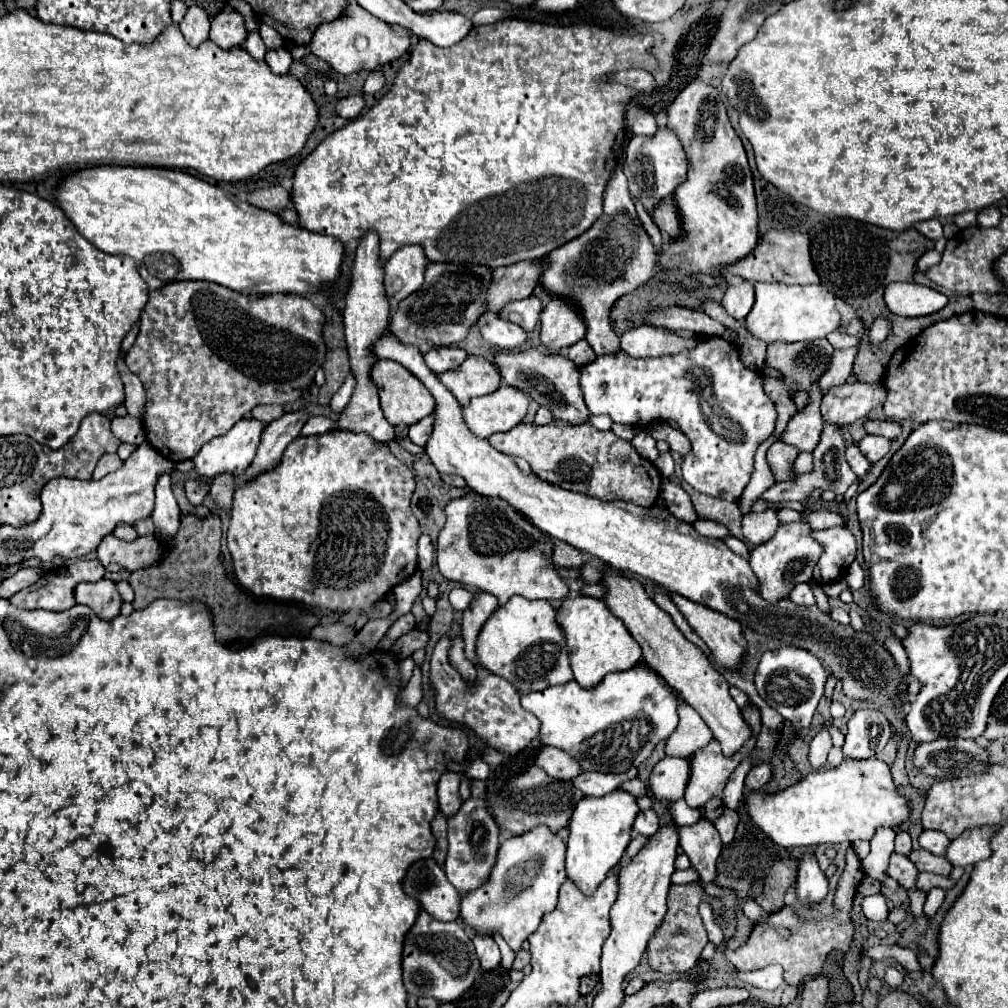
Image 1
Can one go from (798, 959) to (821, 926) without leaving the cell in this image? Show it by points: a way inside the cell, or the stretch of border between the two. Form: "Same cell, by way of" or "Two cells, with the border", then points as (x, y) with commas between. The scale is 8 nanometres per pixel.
Same cell, by way of (809, 942)

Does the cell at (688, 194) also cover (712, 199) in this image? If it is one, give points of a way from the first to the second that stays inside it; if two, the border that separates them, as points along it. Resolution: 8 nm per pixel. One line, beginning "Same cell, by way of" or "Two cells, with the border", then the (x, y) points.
Same cell, by way of (697, 206)

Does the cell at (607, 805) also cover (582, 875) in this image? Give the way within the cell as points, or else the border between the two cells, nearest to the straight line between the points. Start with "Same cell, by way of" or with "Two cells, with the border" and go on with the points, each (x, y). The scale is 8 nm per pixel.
Same cell, by way of (601, 841)

